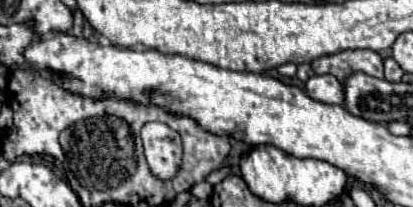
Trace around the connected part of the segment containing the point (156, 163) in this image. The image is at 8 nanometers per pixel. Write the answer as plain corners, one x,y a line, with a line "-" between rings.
147,122
141,128
145,158
155,178
173,178
183,162
181,138
163,122

